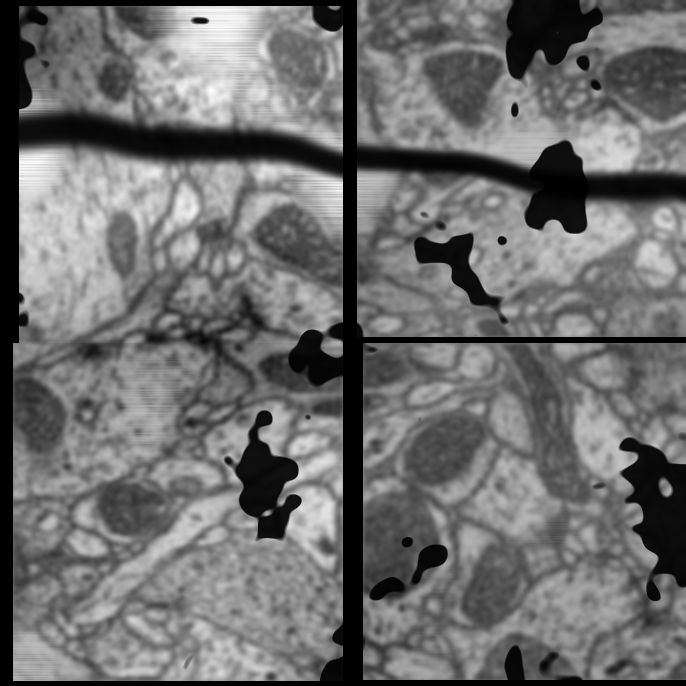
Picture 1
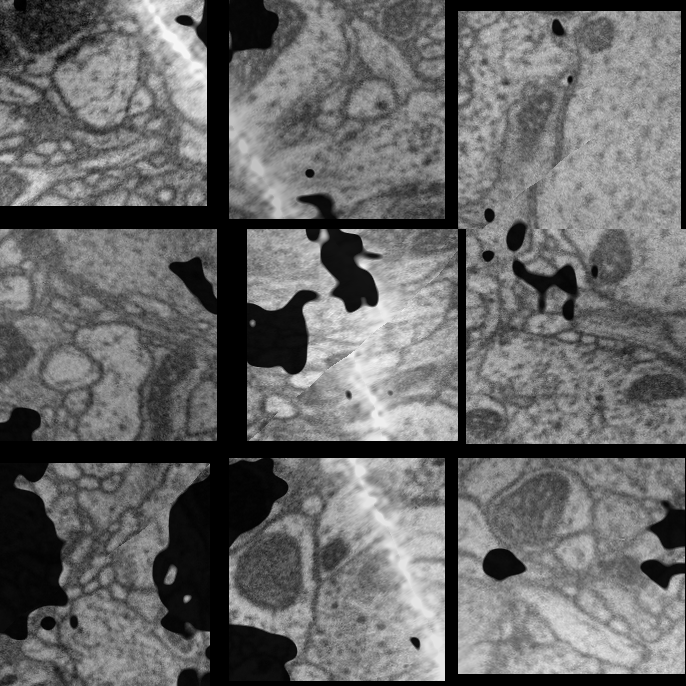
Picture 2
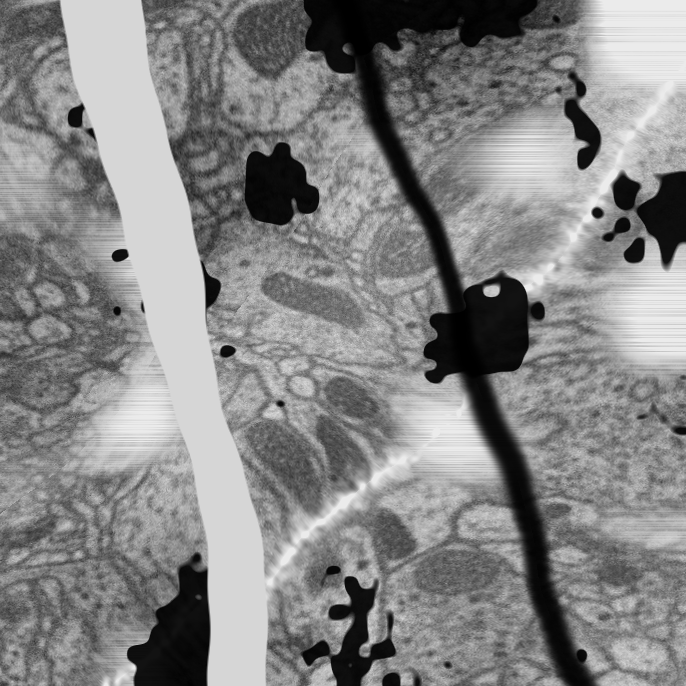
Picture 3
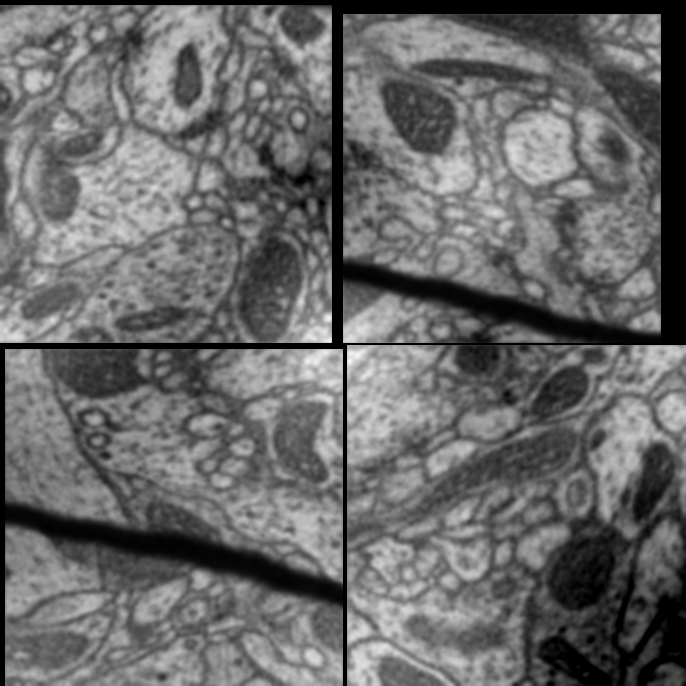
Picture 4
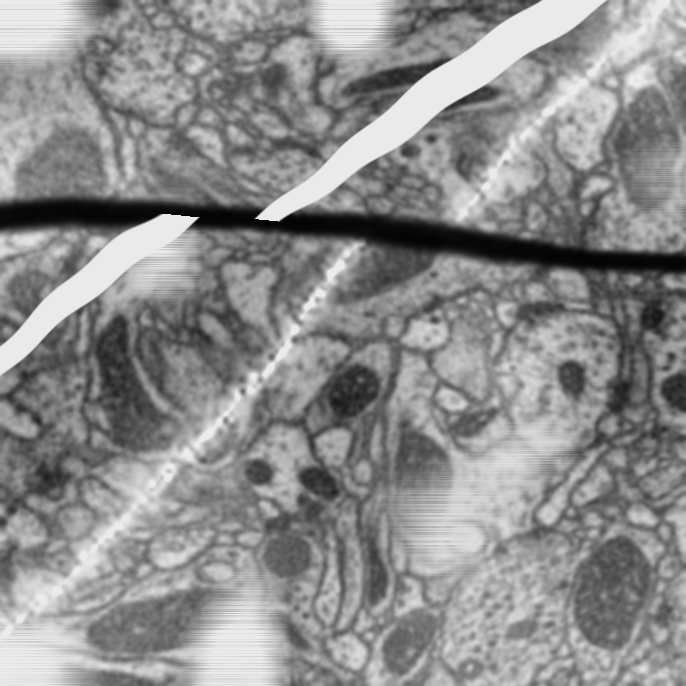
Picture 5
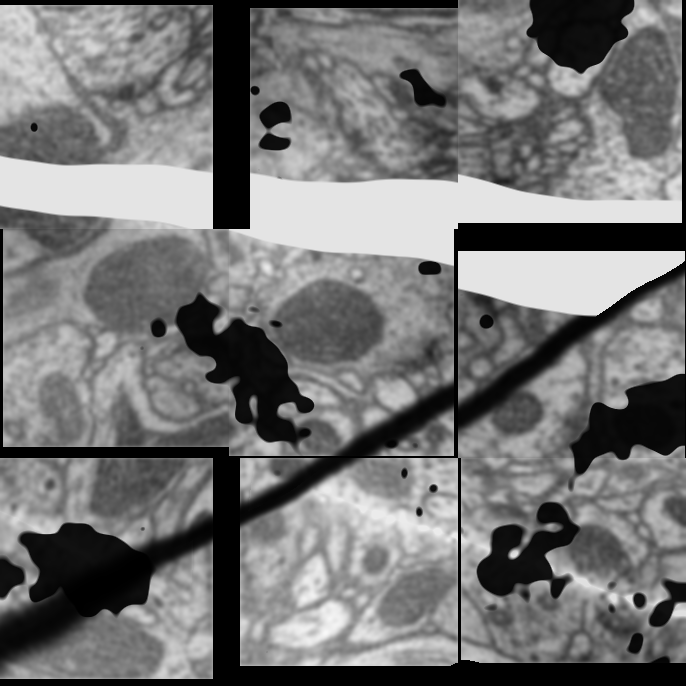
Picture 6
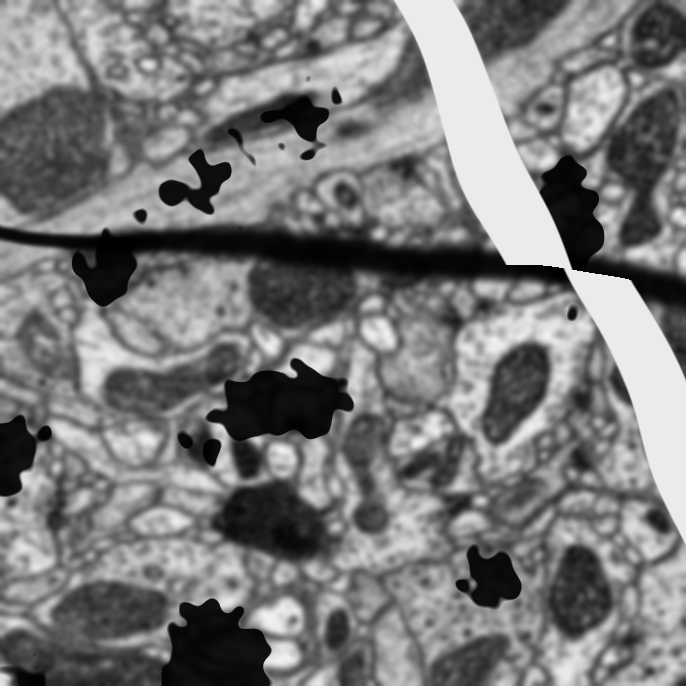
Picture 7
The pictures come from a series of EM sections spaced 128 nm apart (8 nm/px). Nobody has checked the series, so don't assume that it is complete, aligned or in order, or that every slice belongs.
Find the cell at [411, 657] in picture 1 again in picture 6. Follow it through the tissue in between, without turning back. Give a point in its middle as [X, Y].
[323, 623]

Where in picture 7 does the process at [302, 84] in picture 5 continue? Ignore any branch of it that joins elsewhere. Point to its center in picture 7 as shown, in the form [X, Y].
[308, 11]

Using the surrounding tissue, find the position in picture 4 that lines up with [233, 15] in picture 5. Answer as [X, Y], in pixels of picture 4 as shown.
[260, 371]

